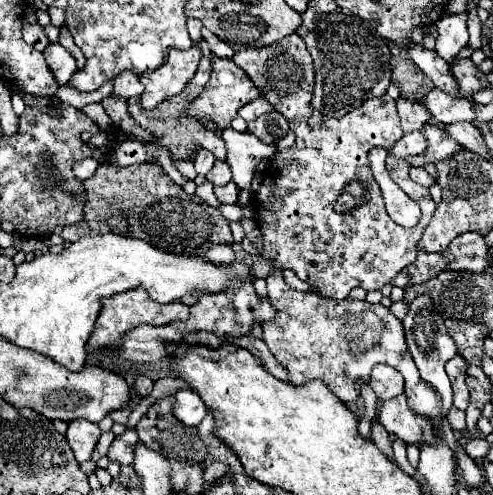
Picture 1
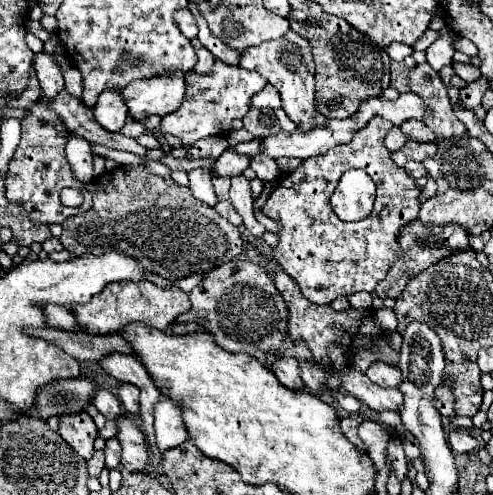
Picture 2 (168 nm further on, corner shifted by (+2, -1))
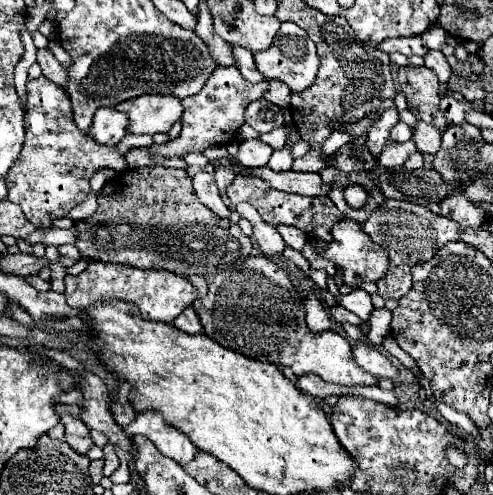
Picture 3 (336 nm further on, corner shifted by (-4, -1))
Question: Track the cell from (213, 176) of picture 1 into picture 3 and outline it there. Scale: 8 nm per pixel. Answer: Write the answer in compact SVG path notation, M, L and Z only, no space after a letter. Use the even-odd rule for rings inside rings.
M244 140L244 142L240 142L238 162L246 168L260 168L260 166L268 164L272 152L274 152L272 146L264 144L262 140Z

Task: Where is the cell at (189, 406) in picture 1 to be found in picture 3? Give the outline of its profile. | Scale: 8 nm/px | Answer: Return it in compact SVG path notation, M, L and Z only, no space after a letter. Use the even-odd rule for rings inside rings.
M154 410L138 414L136 420L124 428L124 432L128 436L146 436L160 454L176 460L180 466L188 464L198 452L198 448L182 432L178 432L174 426L168 426L160 412Z

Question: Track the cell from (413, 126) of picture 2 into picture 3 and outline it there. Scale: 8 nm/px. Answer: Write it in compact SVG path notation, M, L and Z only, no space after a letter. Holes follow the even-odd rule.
M418 122L414 136L412 136L418 152L424 156L434 156L440 150L440 138L442 138L440 130L426 122Z

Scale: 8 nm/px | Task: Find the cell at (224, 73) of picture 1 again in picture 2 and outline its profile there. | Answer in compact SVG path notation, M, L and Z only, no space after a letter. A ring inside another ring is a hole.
M216 60L212 74L186 76L184 100L176 112L162 118L160 134L174 134L184 144L194 144L206 136L226 136L232 130L232 120L242 118L250 110L250 98L266 84L268 82L258 72L250 72L240 66L228 66L222 60Z

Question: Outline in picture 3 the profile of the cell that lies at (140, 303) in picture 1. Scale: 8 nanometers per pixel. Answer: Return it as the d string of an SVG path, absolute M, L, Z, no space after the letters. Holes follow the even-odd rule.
M90 262L88 268L78 274L78 276L66 276L66 300L68 306L72 308L86 308L98 300L126 300L132 302L140 308L144 320L158 320L170 324L180 312L190 306L198 290L190 284L188 278L176 276L174 272L168 272L164 268L150 268L150 270L140 270L134 266L122 266L122 264L112 264L112 262Z

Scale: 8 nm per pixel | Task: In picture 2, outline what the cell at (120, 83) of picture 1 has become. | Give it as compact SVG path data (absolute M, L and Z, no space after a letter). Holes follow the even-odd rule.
M112 88L110 92L102 92L94 106L96 122L108 132L120 132L126 122L126 100L122 100L122 92Z

